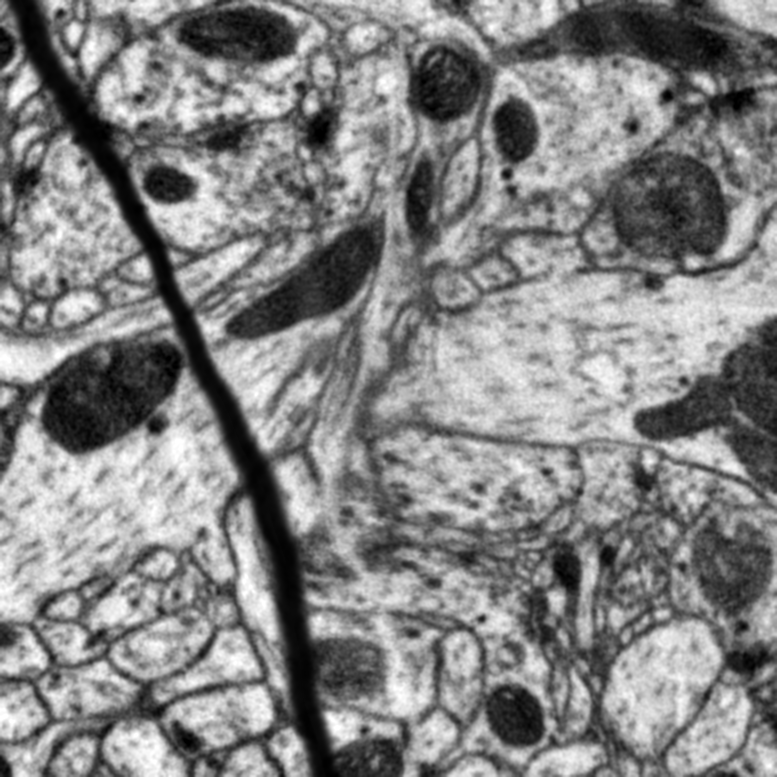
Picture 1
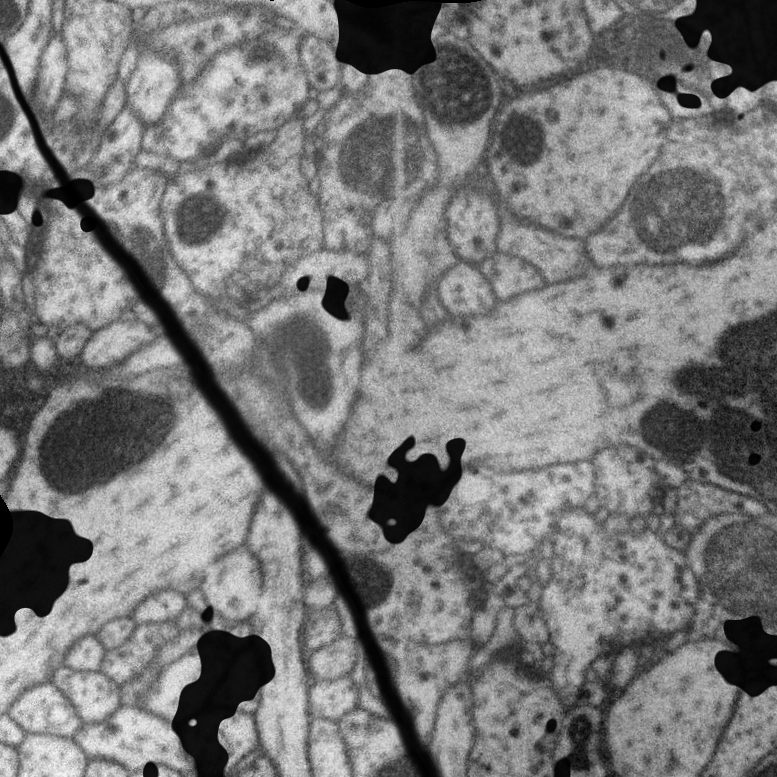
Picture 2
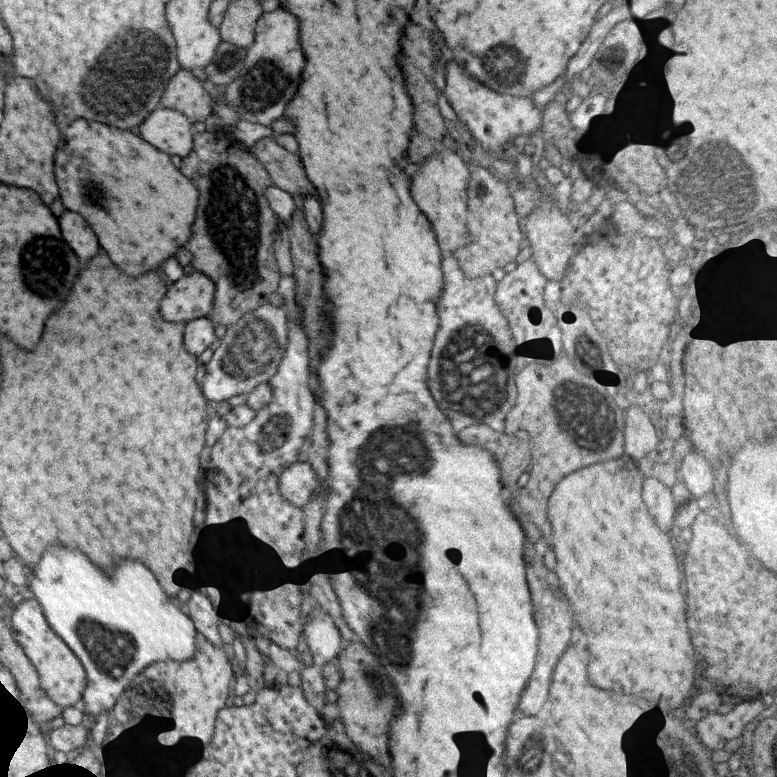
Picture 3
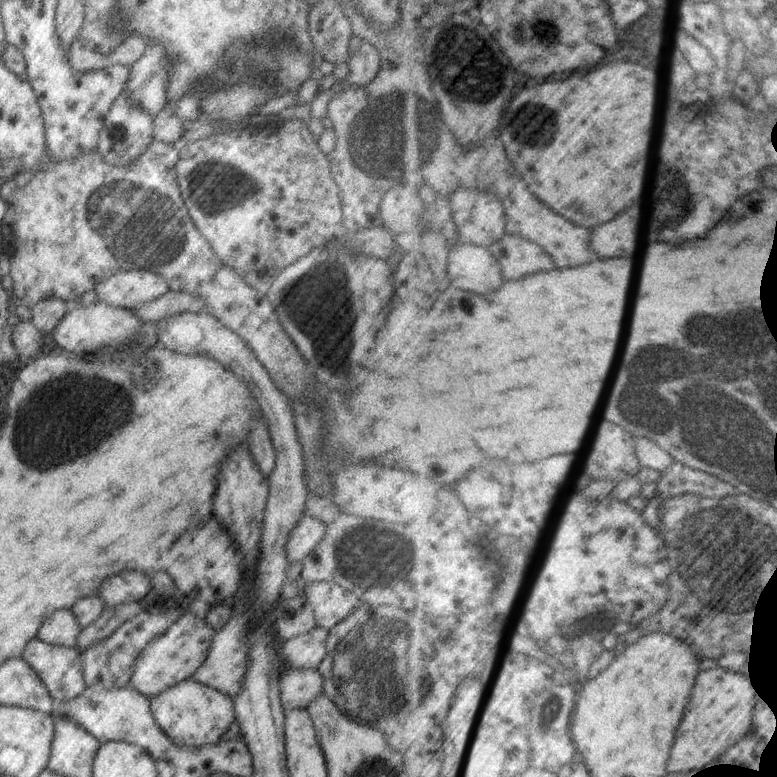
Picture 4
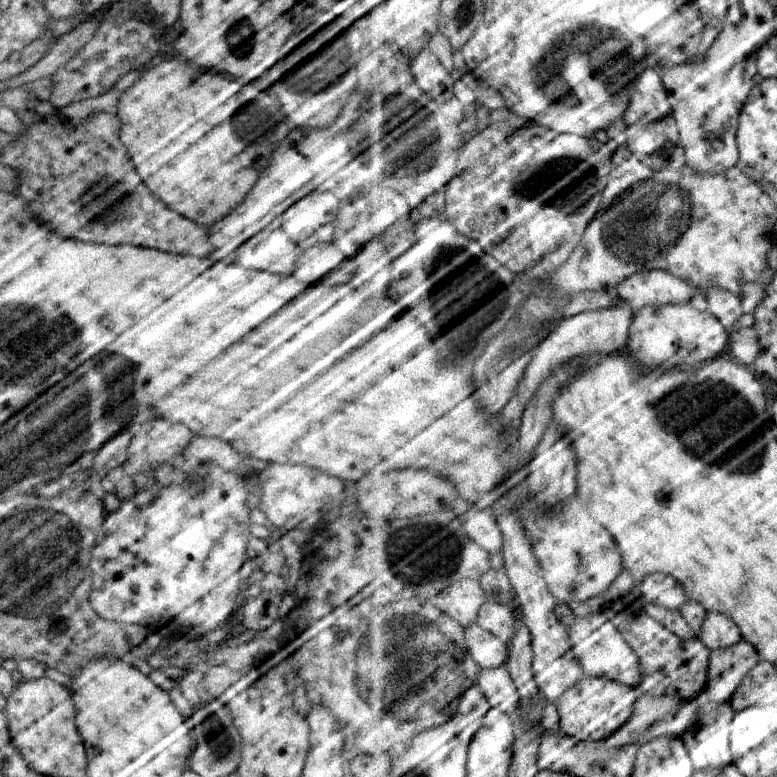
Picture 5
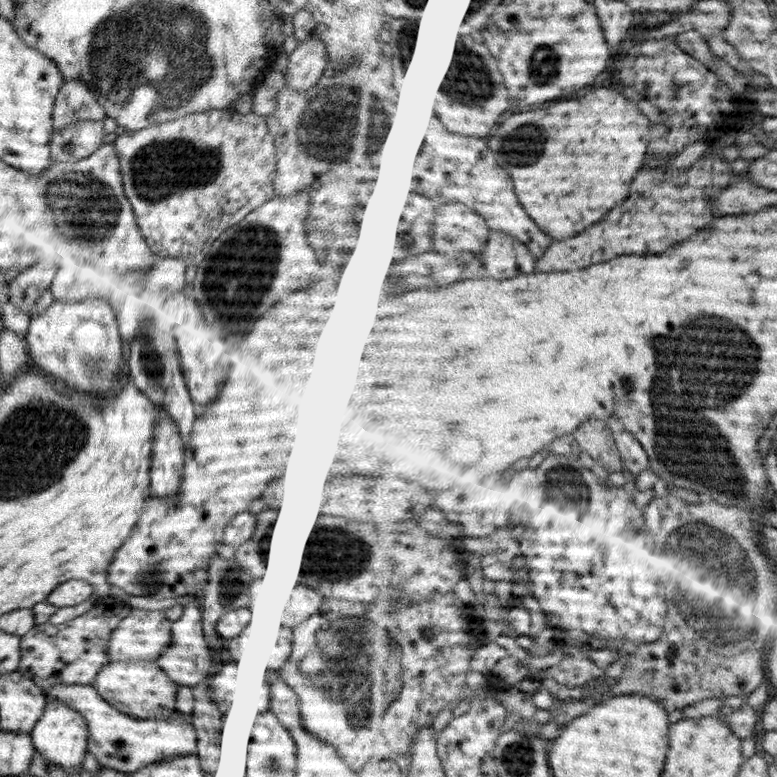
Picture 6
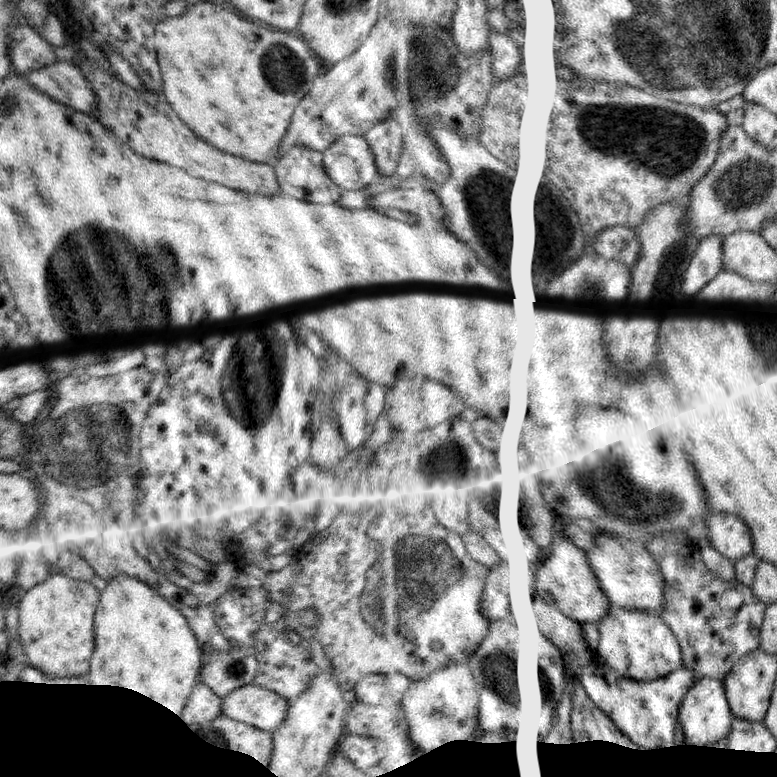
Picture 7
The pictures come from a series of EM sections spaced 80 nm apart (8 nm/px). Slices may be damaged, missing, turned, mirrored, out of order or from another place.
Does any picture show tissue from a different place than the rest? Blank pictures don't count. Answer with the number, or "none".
3

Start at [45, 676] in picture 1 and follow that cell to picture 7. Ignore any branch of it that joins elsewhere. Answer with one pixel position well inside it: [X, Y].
[646, 716]

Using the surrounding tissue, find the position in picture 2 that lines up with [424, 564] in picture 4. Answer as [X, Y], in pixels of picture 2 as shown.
[406, 588]

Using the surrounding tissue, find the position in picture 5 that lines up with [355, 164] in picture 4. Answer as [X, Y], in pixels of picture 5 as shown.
[432, 161]

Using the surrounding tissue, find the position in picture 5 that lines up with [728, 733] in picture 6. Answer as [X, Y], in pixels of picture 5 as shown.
[21, 700]

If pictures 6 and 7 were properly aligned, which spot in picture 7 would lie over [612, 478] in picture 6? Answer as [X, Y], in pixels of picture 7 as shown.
[206, 355]

